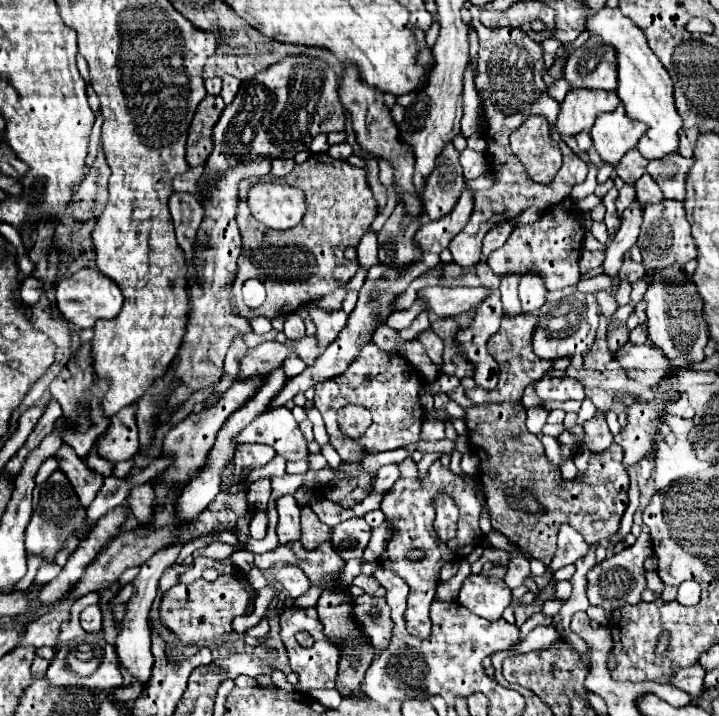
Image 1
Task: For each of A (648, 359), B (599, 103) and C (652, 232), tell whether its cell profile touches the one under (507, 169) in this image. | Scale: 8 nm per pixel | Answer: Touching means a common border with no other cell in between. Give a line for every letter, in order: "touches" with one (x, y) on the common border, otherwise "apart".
A: apart
B: touches (557, 114)
C: apart

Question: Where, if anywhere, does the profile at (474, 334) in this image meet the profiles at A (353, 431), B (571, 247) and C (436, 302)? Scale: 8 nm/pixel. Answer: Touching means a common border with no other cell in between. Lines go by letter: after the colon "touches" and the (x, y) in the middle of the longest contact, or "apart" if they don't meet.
A: apart
B: touches (493, 271)
C: touches (484, 298)

